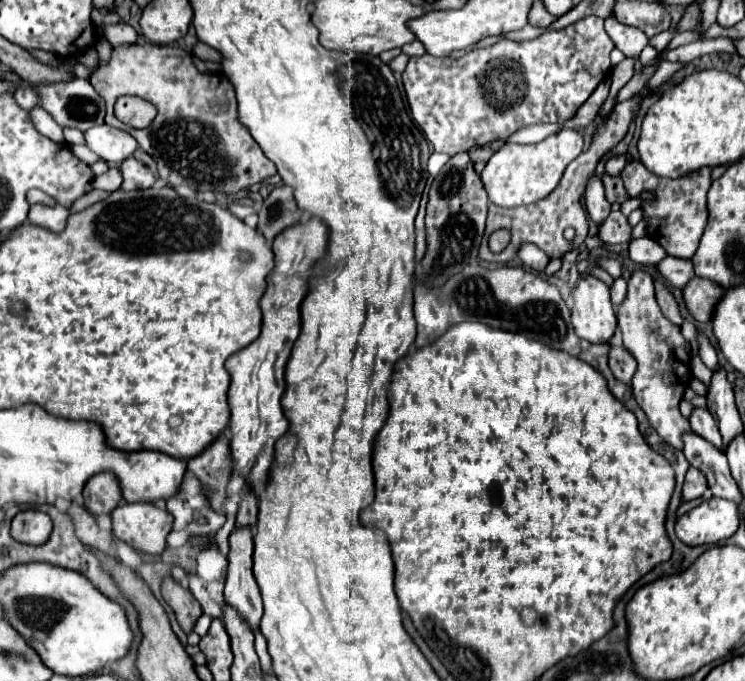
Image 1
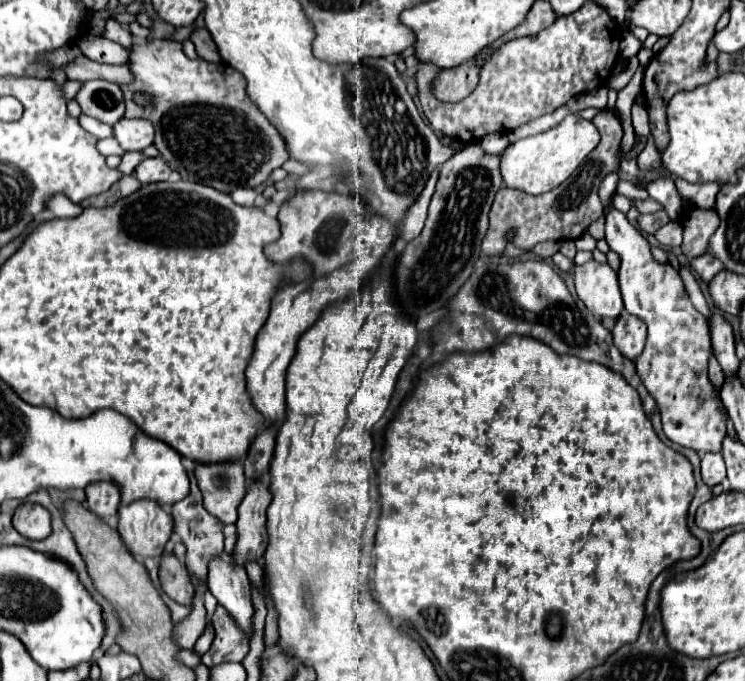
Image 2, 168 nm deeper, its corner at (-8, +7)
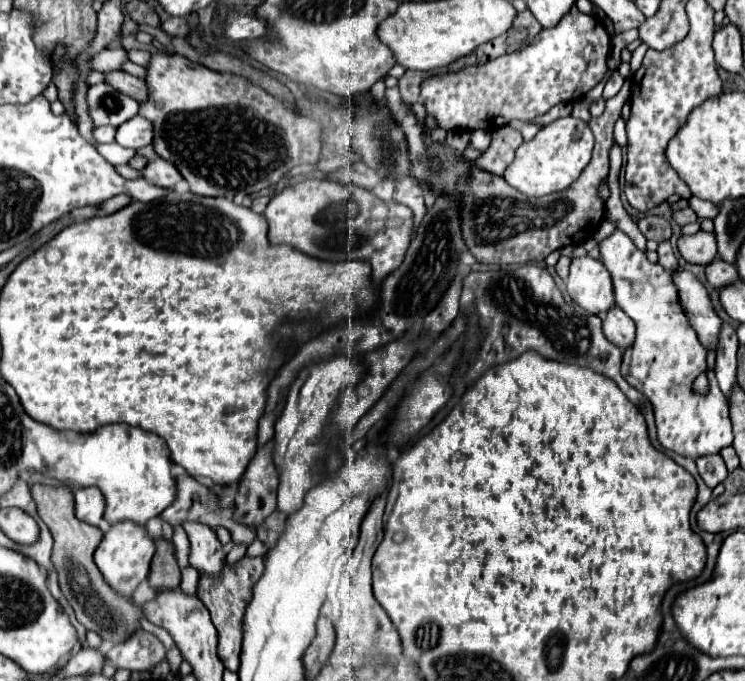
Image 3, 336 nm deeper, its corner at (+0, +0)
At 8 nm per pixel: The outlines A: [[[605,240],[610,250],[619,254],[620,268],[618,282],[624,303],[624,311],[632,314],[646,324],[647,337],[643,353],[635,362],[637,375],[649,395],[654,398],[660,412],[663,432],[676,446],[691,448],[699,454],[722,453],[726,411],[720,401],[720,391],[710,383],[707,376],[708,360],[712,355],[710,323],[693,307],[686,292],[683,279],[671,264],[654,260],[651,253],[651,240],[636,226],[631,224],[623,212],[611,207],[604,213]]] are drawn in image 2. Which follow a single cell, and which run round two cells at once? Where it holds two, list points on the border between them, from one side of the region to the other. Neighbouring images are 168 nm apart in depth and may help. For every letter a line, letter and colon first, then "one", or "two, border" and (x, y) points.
A: one

